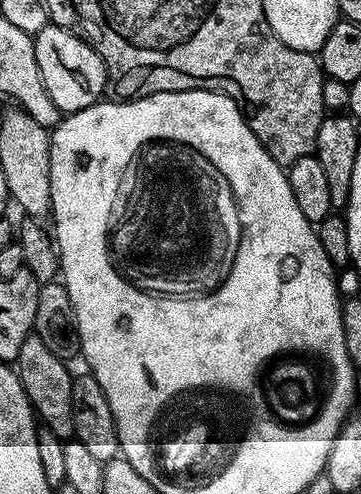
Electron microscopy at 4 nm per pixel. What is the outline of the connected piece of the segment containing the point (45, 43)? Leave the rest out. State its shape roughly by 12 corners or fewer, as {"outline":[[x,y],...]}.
{"outline":[[34,36],[41,81],[61,113],[100,103],[107,67],[82,36]]}

